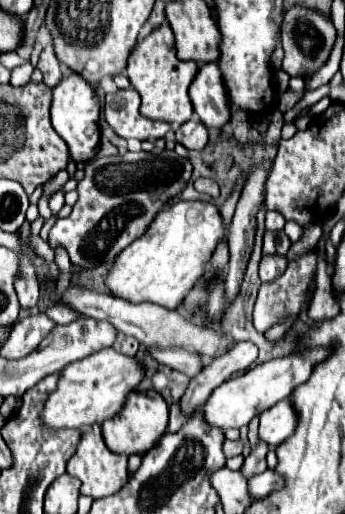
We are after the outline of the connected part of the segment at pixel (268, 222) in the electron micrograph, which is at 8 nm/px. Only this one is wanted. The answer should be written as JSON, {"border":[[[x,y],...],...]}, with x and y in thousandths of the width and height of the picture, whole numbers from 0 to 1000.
{"border":[[[774,412],[774,424],[768,424],[768,447],[774,451],[814,451],[820,440],[826,440],[826,428],[814,424],[814,416]]]}

